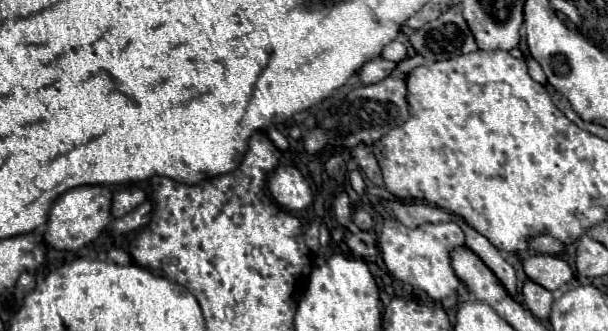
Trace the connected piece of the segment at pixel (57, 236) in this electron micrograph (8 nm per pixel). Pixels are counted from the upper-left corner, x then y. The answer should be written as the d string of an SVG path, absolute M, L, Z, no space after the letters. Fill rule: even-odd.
M77 187L63 193L49 211L49 221L43 233L47 247L59 251L77 251L89 245L105 231L111 219L111 191L107 187Z

